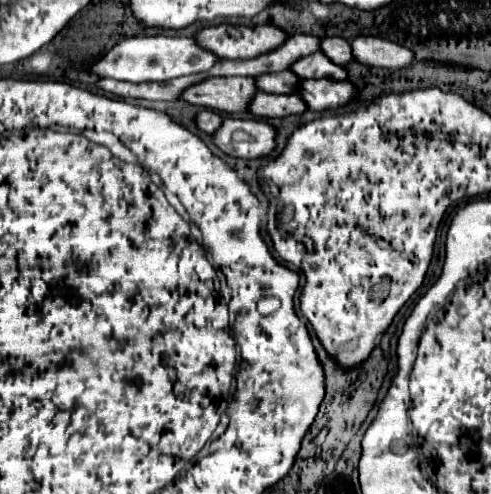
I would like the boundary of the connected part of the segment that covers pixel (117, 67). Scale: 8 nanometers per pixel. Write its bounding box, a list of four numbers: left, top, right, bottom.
[90,36,218,82]

